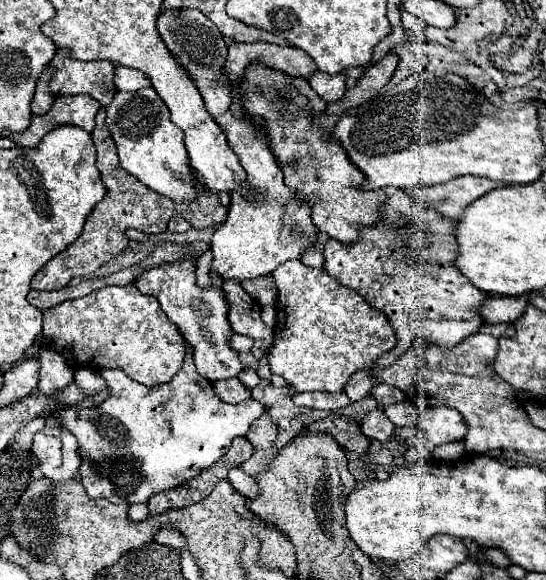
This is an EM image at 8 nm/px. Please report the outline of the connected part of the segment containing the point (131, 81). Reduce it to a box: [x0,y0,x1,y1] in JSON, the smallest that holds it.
[114,66,152,92]

